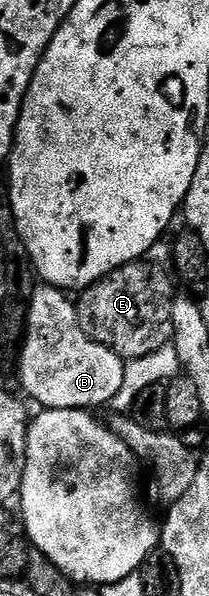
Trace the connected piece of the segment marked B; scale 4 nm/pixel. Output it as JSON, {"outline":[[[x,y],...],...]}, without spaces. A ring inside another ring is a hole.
{"outline":[[[40,285],[33,290],[26,303],[26,330],[22,335],[24,348],[20,351],[20,383],[24,391],[41,408],[54,409],[96,409],[109,404],[115,393],[122,387],[125,360],[115,355],[106,345],[95,343],[89,335],[80,328],[76,316],[76,304],[59,287]]]}

